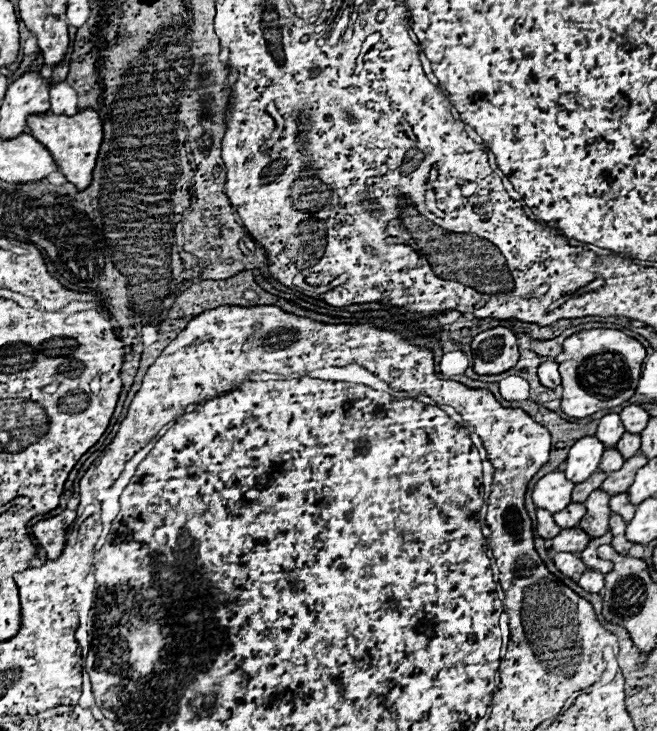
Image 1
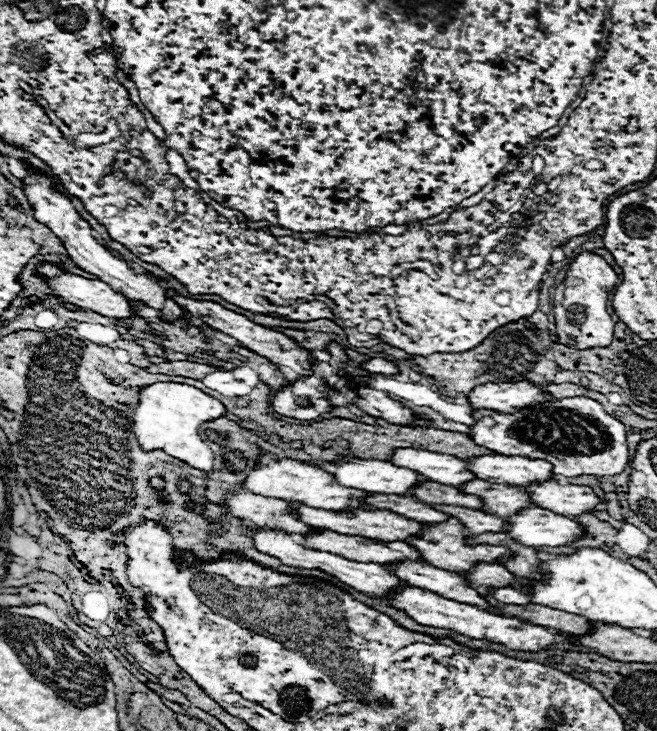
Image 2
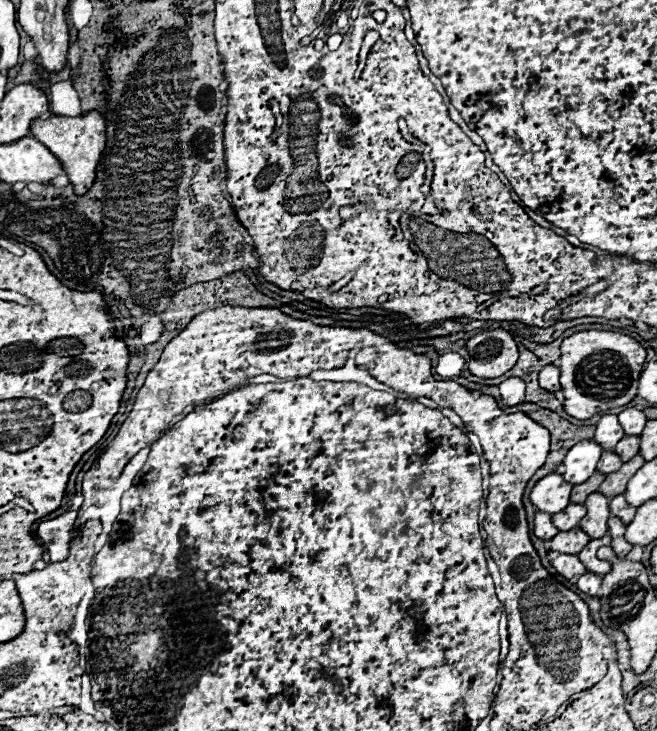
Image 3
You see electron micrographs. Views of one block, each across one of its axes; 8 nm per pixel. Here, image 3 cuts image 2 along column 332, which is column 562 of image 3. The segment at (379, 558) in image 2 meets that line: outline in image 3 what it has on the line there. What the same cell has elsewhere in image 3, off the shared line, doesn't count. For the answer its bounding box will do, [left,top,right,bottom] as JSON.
[550,528,590,554]

